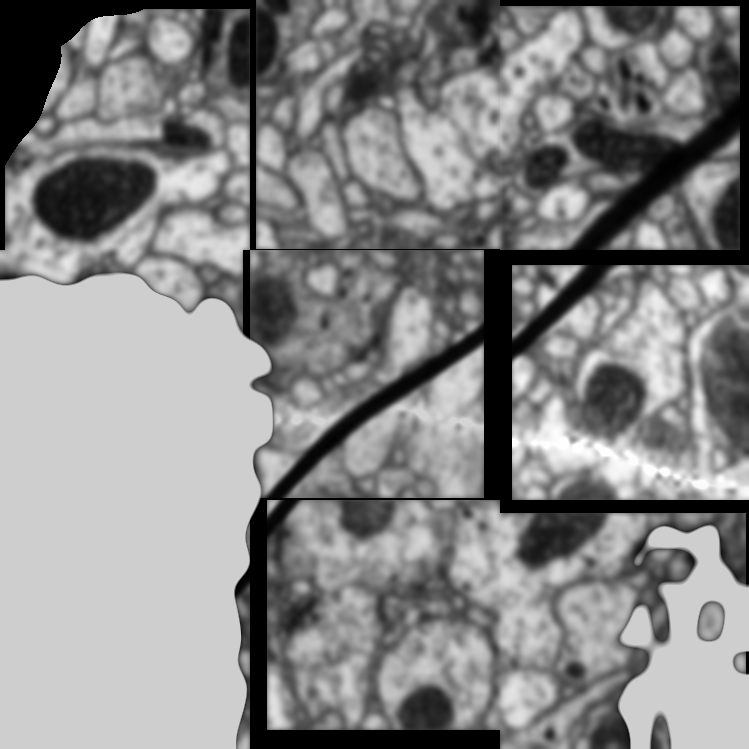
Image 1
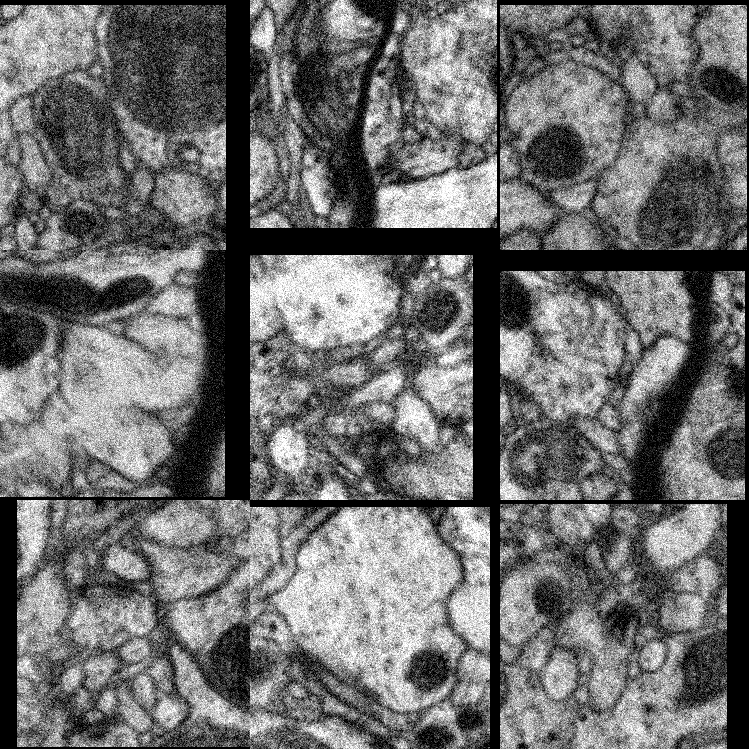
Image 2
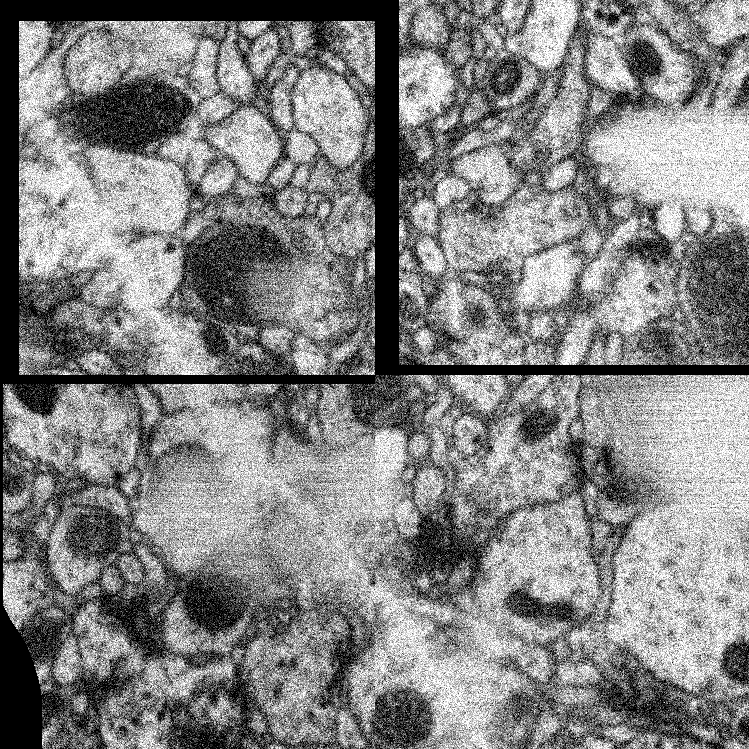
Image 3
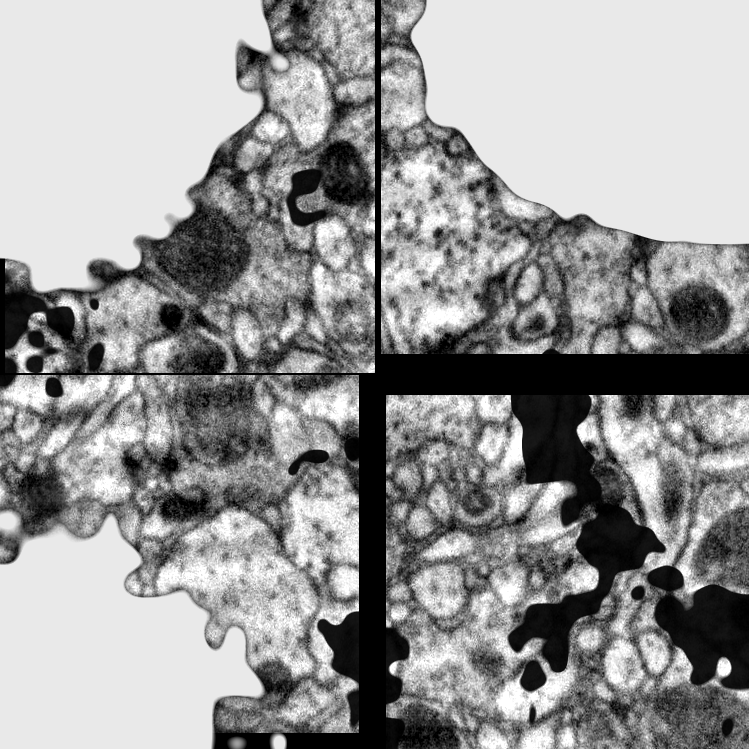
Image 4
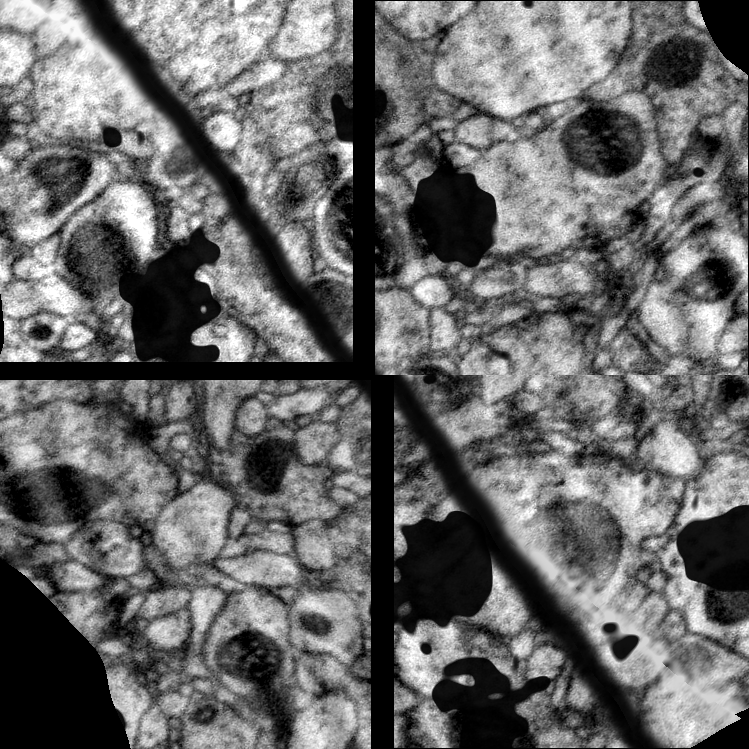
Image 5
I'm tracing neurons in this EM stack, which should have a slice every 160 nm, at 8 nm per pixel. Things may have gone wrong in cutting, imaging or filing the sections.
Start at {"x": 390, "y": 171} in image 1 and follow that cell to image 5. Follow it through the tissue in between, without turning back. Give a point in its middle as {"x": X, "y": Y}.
{"x": 192, "y": 529}

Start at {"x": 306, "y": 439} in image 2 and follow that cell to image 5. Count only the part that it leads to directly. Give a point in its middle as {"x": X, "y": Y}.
{"x": 314, "y": 440}

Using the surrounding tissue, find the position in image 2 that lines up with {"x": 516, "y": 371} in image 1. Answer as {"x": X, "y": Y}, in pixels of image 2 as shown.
{"x": 668, "y": 538}

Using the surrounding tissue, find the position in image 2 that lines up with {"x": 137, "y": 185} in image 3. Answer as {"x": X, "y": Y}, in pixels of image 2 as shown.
{"x": 95, "y": 359}

